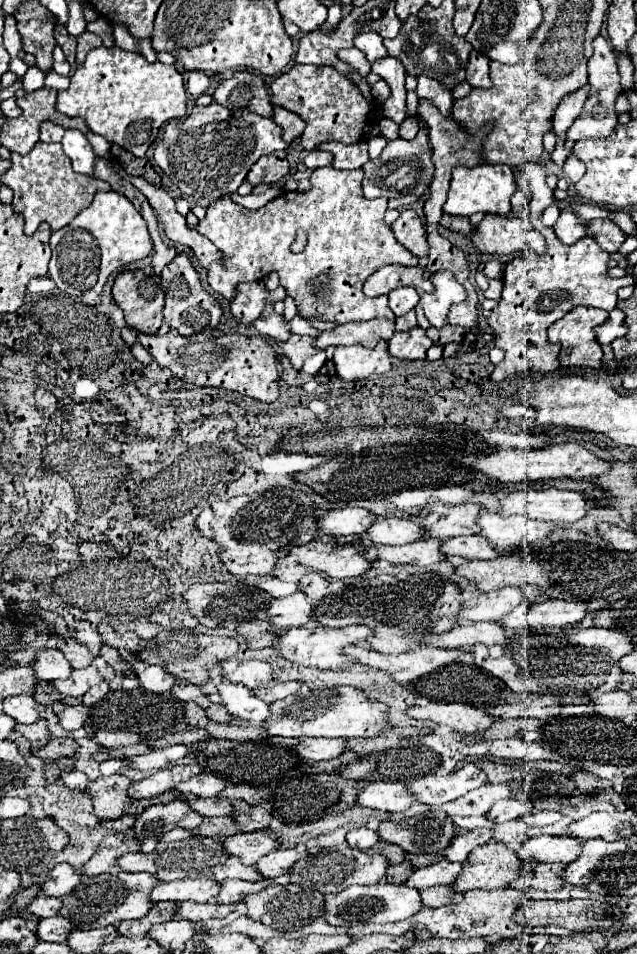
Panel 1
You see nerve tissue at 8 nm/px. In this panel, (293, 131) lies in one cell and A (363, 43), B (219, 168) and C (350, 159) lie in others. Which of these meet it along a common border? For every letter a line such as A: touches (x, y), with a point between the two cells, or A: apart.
A: apart
B: touches (282, 130)
C: apart

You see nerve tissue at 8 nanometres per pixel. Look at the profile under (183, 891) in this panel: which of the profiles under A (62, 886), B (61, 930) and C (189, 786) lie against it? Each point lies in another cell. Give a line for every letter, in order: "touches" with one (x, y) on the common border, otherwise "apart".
A: apart
B: apart
C: apart

